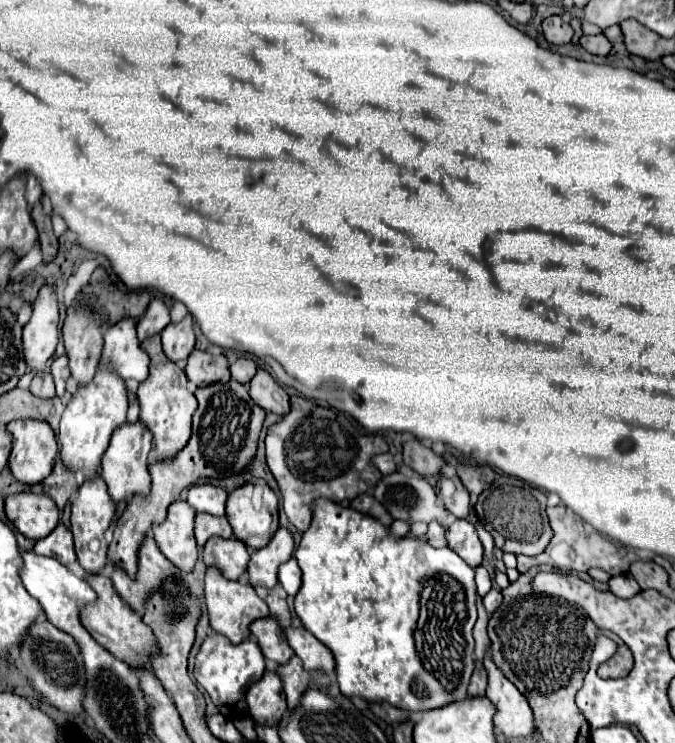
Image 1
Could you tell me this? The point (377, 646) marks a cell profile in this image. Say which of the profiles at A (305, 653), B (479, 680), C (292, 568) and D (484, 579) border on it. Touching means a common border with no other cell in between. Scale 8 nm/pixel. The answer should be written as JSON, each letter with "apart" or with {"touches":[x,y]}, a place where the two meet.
{"A":{"touches":[325,645]},"B":{"touches":[470,678]},"C":{"touches":[301,573]},"D":{"touches":[474,581]}}

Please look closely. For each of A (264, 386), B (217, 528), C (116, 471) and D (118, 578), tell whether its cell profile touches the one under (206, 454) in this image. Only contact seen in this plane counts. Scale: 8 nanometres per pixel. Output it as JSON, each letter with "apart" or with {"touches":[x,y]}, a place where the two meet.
{"A":{"touches":[254,400]},"B":"apart","C":{"touches":[149,486]},"D":{"touches":[136,559]}}

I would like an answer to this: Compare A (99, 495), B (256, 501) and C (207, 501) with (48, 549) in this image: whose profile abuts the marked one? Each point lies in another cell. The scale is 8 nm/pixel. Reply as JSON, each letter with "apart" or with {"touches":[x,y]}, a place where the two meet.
{"A":{"touches":[73,544]},"B":"apart","C":"apart"}

